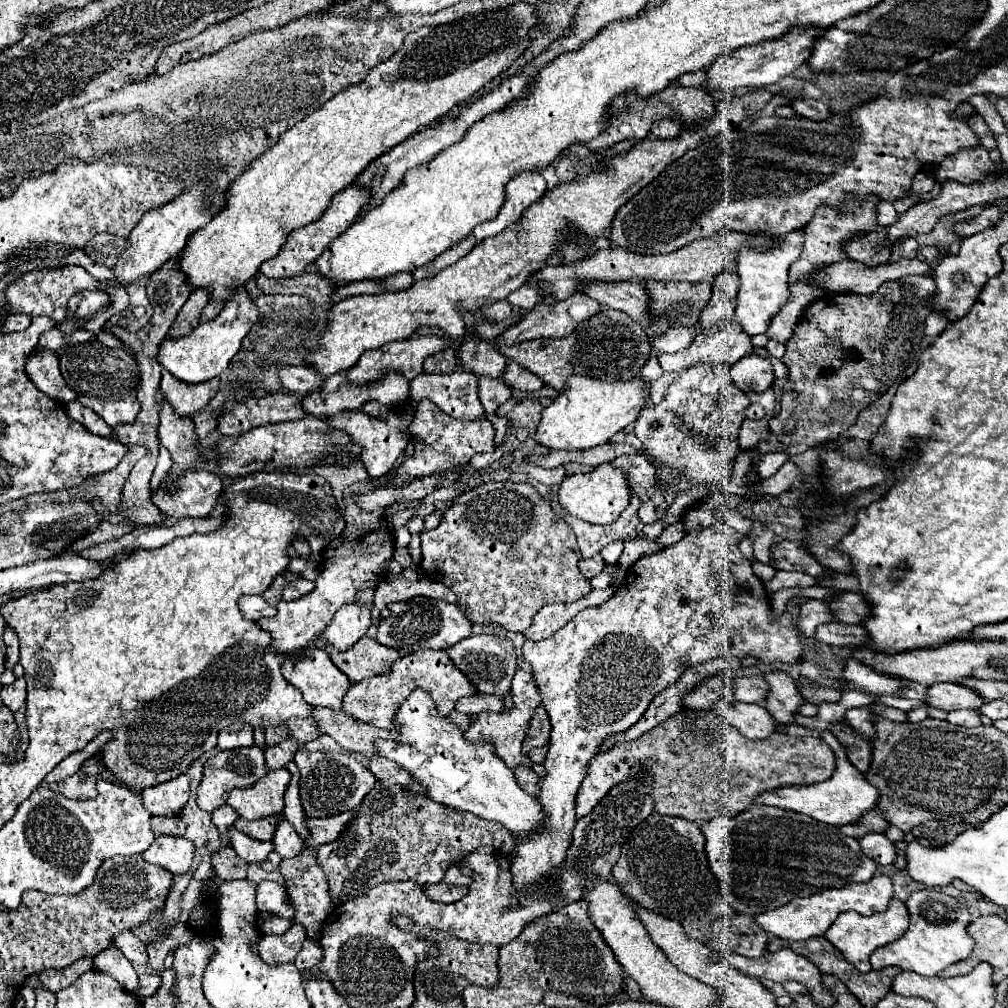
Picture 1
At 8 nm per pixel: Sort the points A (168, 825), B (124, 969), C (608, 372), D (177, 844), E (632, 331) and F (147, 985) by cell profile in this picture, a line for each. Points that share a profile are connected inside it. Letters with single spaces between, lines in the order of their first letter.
A
B
C E
D
F

